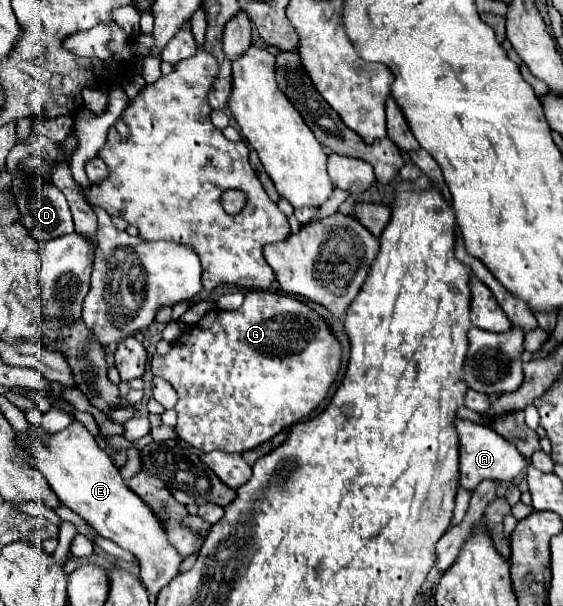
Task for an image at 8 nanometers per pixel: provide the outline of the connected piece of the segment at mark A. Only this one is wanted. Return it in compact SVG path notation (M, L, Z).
M456 420L458 436L460 436L460 486L466 490L474 490L482 480L494 482L512 482L516 476L526 472L532 462L514 450L514 444L494 432L490 426L474 424L468 420Z

